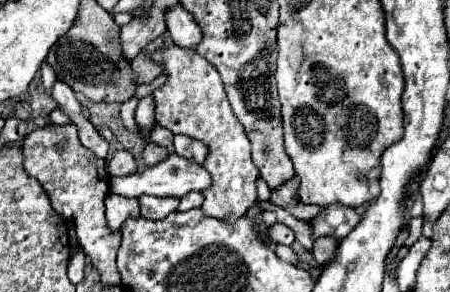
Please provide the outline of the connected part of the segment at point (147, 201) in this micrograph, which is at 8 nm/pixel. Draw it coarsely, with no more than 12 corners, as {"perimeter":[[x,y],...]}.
{"perimeter":[[142,195],[140,215],[164,219],[176,211],[174,197]]}

